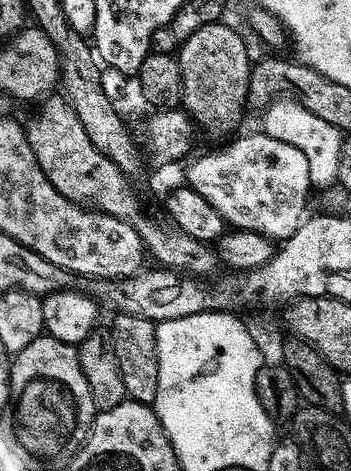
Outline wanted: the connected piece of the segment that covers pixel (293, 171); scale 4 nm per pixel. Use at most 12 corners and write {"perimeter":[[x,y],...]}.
{"perimeter":[[256,132],[186,181],[234,229],[286,240],[308,213],[309,160]]}

